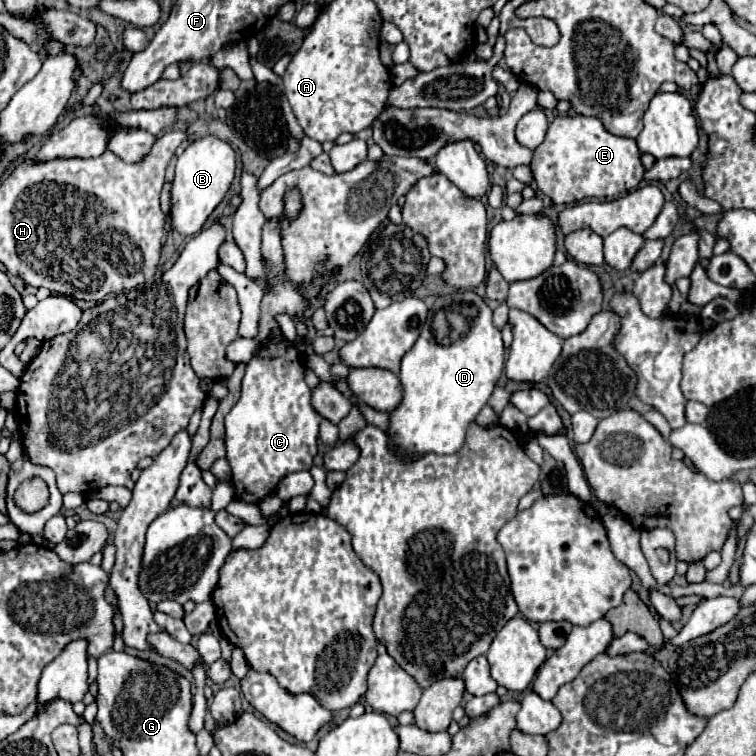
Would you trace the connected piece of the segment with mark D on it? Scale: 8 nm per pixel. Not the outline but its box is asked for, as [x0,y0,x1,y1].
[390,291,506,453]

